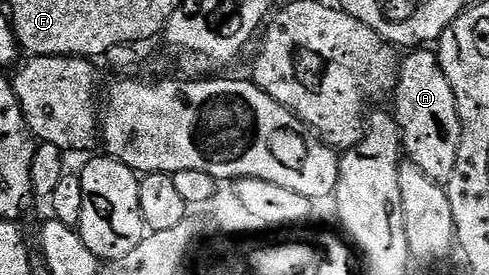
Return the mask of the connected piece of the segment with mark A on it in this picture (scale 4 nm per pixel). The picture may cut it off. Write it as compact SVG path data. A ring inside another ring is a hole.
M423 46L405 57L398 77L398 112L396 119L402 129L402 147L409 163L420 166L424 174L439 182L449 181L456 166L462 141L462 119L458 113L456 94L446 71L438 63L437 51Z

